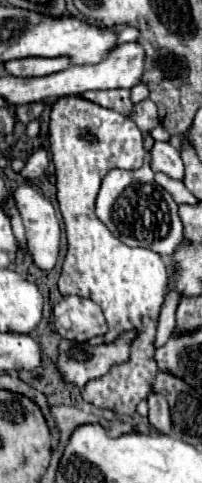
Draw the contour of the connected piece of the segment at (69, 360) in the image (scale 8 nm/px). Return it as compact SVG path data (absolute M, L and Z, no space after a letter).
M128 332L122 334L116 342L102 346L90 346L88 342L60 340L56 360L60 376L66 382L78 386L84 386L88 380L104 376L114 364L128 360L134 336L136 336L134 332Z

